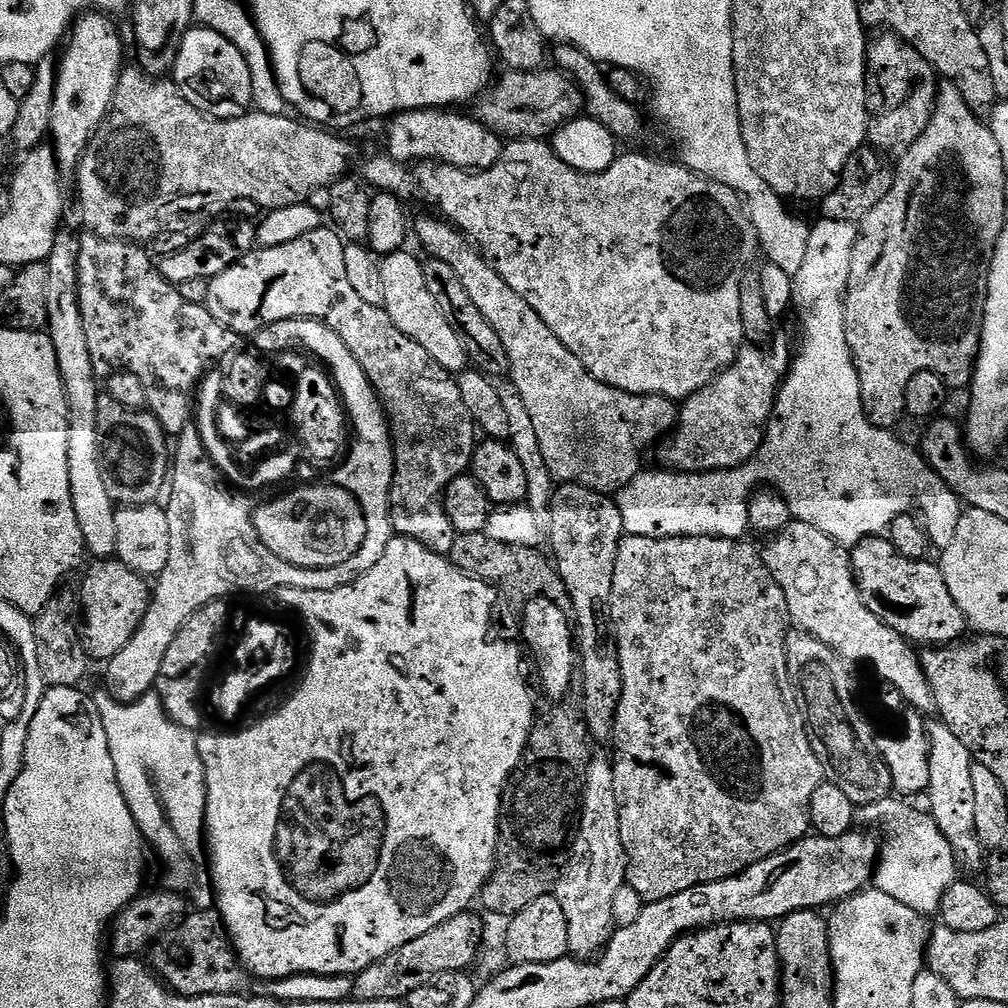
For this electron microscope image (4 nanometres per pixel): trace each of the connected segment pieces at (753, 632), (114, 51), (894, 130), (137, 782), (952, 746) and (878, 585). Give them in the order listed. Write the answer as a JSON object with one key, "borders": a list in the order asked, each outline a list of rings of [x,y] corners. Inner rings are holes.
{"borders":[[[[625,535],[618,546],[618,558],[614,562],[612,625],[618,638],[618,662],[622,662],[622,698],[618,702],[610,741],[611,747],[616,747],[612,773],[620,811],[622,846],[628,855],[626,882],[638,890],[645,902],[674,898],[674,894],[682,894],[682,890],[737,876],[754,866],[754,862],[762,862],[803,840],[812,827],[810,798],[814,798],[814,790],[826,779],[822,762],[818,762],[818,754],[814,754],[814,746],[810,746],[804,710],[788,669],[786,642],[793,623],[786,606],[786,594],[782,594],[782,586],[774,582],[774,574],[770,574],[761,549],[746,541],[721,536],[642,538]]],[[[92,10],[81,15],[71,25],[70,35],[67,37],[68,49],[64,52],[64,58],[58,62],[58,73],[56,75],[56,90],[54,96],[54,118],[52,119],[52,131],[50,133],[51,147],[56,149],[56,160],[65,173],[75,173],[80,167],[80,160],[88,143],[96,135],[100,125],[108,118],[112,111],[112,99],[116,93],[116,87],[120,81],[120,73],[126,67],[124,61],[124,40],[116,29],[116,24],[111,20],[111,15],[100,10]]],[[[880,34],[877,40],[873,39],[868,46],[868,72],[866,73],[866,90],[868,91],[868,138],[867,143],[875,148],[881,154],[889,154],[888,152],[896,152],[902,154],[910,146],[914,146],[914,142],[918,142],[918,138],[922,138],[922,134],[926,130],[926,126],[930,126],[930,118],[936,109],[936,94],[938,91],[938,73],[930,62],[926,62],[922,58],[922,54],[918,54],[918,50],[910,47],[904,39],[895,34]]],[[[155,694],[141,696],[140,699],[129,704],[120,704],[116,700],[109,699],[106,704],[106,727],[108,730],[108,745],[110,746],[110,758],[114,758],[114,770],[118,774],[118,786],[126,798],[126,806],[130,806],[130,814],[134,814],[134,822],[140,828],[140,835],[150,845],[154,851],[160,855],[160,860],[164,863],[164,876],[168,879],[167,887],[171,891],[179,893],[188,901],[189,905],[196,910],[208,910],[215,905],[216,891],[212,889],[212,874],[210,865],[206,859],[206,841],[204,839],[204,815],[206,814],[206,774],[204,773],[204,763],[198,754],[198,736],[195,731],[178,726],[166,714],[162,706],[160,697]]],[[[932,718],[927,721],[928,745],[930,746],[930,782],[926,799],[927,807],[934,822],[938,822],[938,830],[950,842],[956,855],[957,865],[968,872],[979,873],[986,859],[986,849],[976,836],[976,815],[978,802],[974,802],[974,763],[970,750],[958,742],[958,734],[950,730],[944,721]],[[932,807],[932,808],[931,808]]],[[[884,536],[858,542],[850,555],[862,602],[866,602],[870,614],[878,614],[898,635],[916,646],[947,646],[965,639],[969,622],[962,610],[958,610],[958,602],[954,602],[954,594],[946,586],[939,563],[931,564],[928,558],[906,558]]]]}

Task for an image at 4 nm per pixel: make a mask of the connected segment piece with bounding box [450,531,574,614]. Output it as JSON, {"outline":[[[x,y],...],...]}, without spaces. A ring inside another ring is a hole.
{"outline":[[[487,531],[478,534],[459,534],[450,553],[452,564],[463,570],[467,576],[475,580],[485,580],[491,584],[501,597],[508,600],[520,600],[527,602],[544,596],[554,605],[571,614],[574,610],[574,602],[570,602],[570,594],[562,582],[562,578],[556,573],[555,563],[543,556],[540,548],[530,546],[510,546],[510,542],[498,542],[490,538]]]}

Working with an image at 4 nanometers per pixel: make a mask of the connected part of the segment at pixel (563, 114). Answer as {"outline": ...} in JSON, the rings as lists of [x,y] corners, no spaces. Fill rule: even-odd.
{"outline":[[[545,66],[538,72],[503,73],[505,76],[484,89],[474,101],[474,118],[482,122],[495,136],[508,140],[542,140],[551,138],[566,124],[581,119],[584,91],[565,72]]]}

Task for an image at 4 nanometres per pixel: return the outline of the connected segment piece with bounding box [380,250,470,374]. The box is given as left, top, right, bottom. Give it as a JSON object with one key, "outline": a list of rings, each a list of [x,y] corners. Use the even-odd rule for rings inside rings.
{"outline":[[[401,250],[383,257],[380,262],[382,284],[386,286],[386,302],[383,309],[390,322],[406,334],[406,338],[414,338],[438,366],[450,373],[459,374],[469,371],[470,348],[459,327],[450,319],[449,313],[441,308],[440,303],[430,294],[426,286],[426,274],[421,257],[411,256],[408,250]]]}

